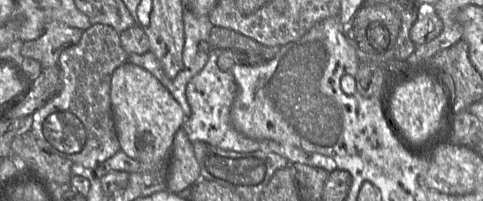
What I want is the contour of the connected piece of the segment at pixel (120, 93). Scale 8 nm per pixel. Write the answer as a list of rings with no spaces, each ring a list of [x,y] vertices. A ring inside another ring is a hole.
[[[129,61],[111,78],[111,107],[121,150],[141,164],[161,162],[171,155],[175,134],[186,117],[169,90],[149,71]]]

